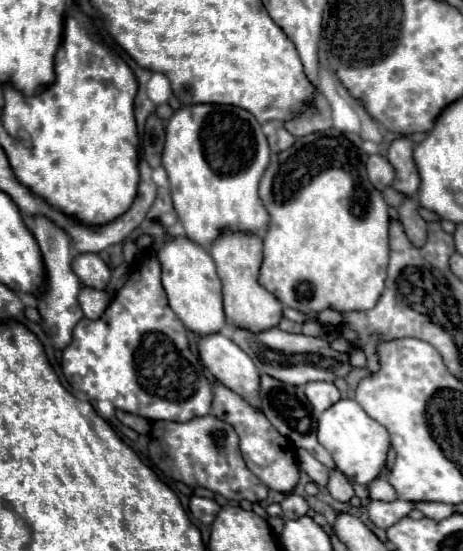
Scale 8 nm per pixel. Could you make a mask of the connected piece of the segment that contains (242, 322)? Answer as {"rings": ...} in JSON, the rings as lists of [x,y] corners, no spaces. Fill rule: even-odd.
{"rings":[[[223,232],[211,246],[209,254],[215,260],[217,274],[223,282],[223,306],[227,324],[249,332],[263,332],[279,324],[283,318],[281,302],[267,292],[259,282],[259,266],[263,260],[263,240],[245,232]]]}

